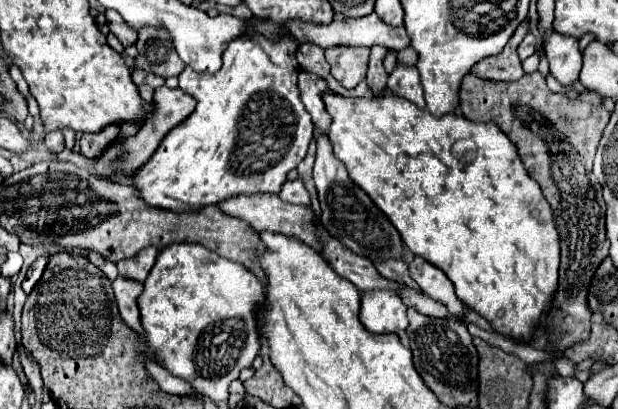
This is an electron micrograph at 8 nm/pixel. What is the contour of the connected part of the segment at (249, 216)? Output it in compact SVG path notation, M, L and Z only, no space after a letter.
M252 193L252 195L228 197L228 201L220 201L218 207L222 209L222 213L228 213L230 217L236 217L236 219L246 221L254 231L266 231L266 229L268 229L268 231L292 235L292 237L298 237L300 241L308 243L308 245L314 247L316 251L322 249L322 247L318 245L318 239L316 239L316 231L314 231L314 225L312 225L314 211L312 211L310 207L284 203L284 201L280 201L276 195L272 195L272 193Z

